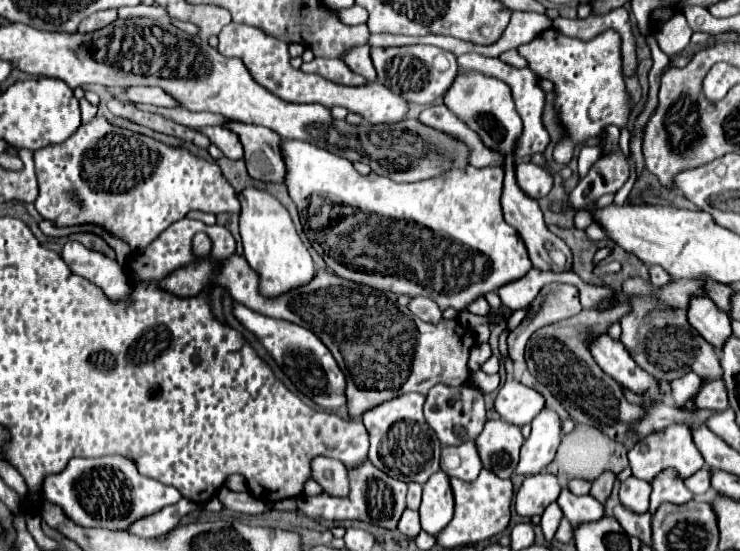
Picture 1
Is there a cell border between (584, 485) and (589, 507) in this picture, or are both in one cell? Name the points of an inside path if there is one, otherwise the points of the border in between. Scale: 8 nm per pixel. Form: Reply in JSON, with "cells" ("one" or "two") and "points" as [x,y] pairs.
{"cells":"two","points":[[567,487],[567,489],[576,496],[583,496],[589,493]]}

